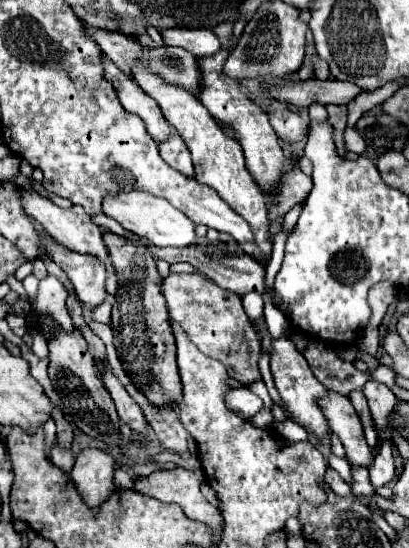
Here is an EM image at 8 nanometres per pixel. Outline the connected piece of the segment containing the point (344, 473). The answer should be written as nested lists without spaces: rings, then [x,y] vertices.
[[[329,453],[327,463],[329,463],[329,467],[333,467],[347,483],[351,483],[351,469],[349,469],[349,461],[347,461],[345,457],[335,457],[335,455]]]

